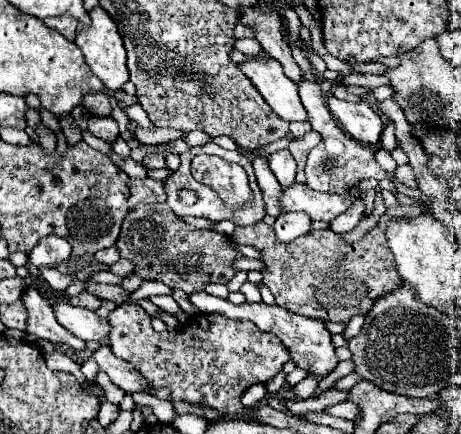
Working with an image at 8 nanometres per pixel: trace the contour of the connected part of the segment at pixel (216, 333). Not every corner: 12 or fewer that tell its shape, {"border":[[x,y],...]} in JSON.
{"border":[[120,304],[112,352],[148,394],[242,412],[290,360],[248,320],[198,314],[174,336]]}

